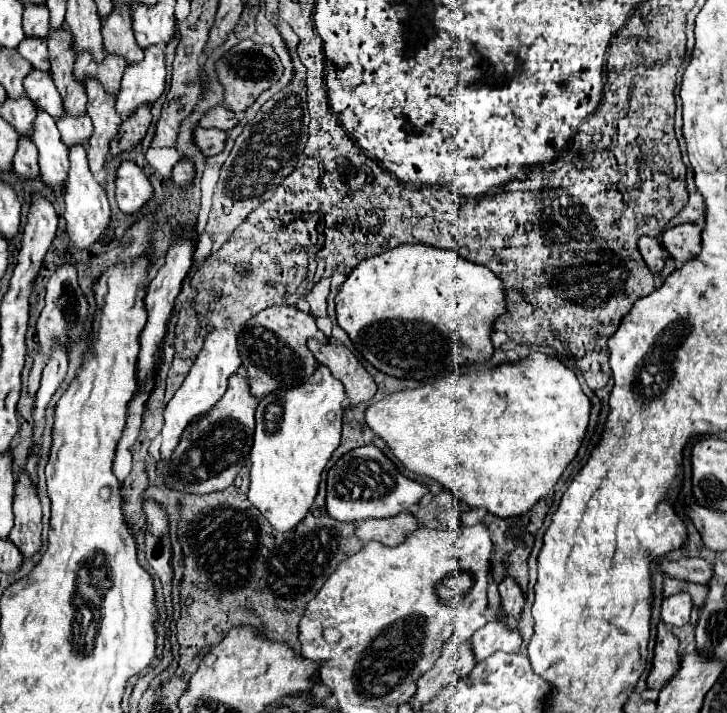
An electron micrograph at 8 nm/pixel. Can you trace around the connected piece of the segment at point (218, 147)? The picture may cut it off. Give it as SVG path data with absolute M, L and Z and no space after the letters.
M195 127L193 131L193 143L201 149L201 153L205 157L211 155L219 155L225 147L225 133L219 129L203 129L203 127Z

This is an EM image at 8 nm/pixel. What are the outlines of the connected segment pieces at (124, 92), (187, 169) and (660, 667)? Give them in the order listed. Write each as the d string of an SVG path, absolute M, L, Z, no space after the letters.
M159 45L147 47L143 61L129 63L117 95L117 113L125 119L143 103L155 103L165 89L165 53Z
M179 161L179 163L173 167L173 171L171 171L171 179L173 179L173 183L177 183L177 185L189 185L193 177L195 177L195 169L193 169L191 161Z
M663 621L657 623L657 643L655 643L655 655L653 655L653 667L647 677L647 687L661 689L663 683L675 675L679 667L679 653L677 653L679 641L677 637L667 629Z

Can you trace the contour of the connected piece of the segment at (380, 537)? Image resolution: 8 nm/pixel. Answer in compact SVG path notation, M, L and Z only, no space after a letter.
M405 511L405 513L389 517L389 519L361 521L361 523L357 523L355 535L359 535L361 543L379 541L387 547L395 547L399 541L403 541L415 529L417 529L417 519Z

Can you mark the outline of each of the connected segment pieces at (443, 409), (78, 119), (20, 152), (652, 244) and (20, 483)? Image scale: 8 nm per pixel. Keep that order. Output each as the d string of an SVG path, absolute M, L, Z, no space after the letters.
M533 351L525 359L519 359L513 363L501 363L491 369L479 367L477 371L471 371L471 373L451 373L445 379L437 379L437 381L421 385L417 389L395 391L391 395L387 395L385 399L367 407L365 423L375 435L381 435L381 439L389 445L391 453L405 465L407 471L421 475L421 477L435 479L439 485L447 487L457 499L465 501L469 507L483 507L485 511L489 511L491 515L497 515L497 517L517 517L517 515L527 513L541 497L545 497L555 487L555 483L561 477L561 473L565 471L565 467L573 461L573 457L577 455L577 451L581 447L585 431L587 431L589 411L591 411L591 403L589 403L587 395L583 393L575 371L565 367L555 355Z
M65 113L59 121L57 121L57 129L61 131L61 139L67 147L71 147L73 143L87 143L91 137L91 131L93 131L93 125L91 125L91 117L85 113L85 115L71 115L71 113Z
M19 139L19 147L13 159L13 169L19 177L35 177L39 175L39 165L37 165L37 147L33 139Z
M643 235L643 237L639 239L639 251L641 251L641 255L643 255L647 267L657 275L657 273L663 269L663 265L665 265L663 249L661 249L659 241L657 241L655 237Z
M25 469L19 471L13 499L15 527L9 533L9 539L19 547L23 557L31 557L41 547L41 503L33 479Z

